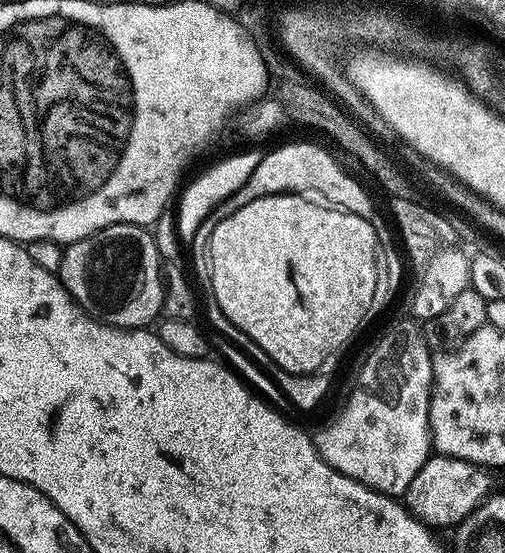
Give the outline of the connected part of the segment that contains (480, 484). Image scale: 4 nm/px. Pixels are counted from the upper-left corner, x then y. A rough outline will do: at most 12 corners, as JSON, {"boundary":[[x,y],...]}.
{"boundary":[[436,453],[402,496],[425,527],[452,529],[488,498],[475,463]]}

